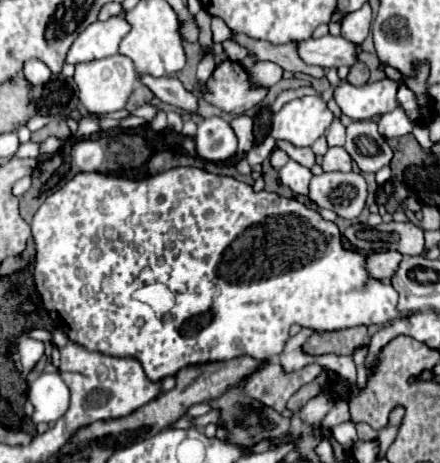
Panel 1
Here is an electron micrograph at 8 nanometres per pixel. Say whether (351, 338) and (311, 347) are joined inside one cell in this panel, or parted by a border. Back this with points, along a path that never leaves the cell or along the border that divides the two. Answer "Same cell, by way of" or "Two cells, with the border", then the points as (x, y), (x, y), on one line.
Same cell, by way of (331, 346)

